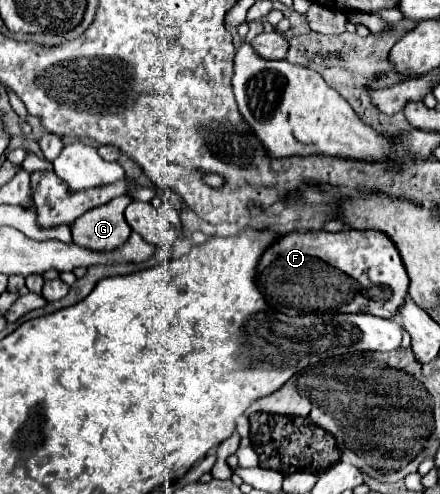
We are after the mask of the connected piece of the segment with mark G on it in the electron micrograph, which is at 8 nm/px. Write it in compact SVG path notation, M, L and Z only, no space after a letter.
M121 196L85 212L71 226L73 242L99 252L119 248L131 234L131 228L123 218L123 210L129 202L127 196Z

